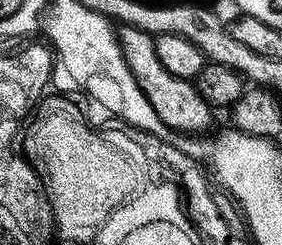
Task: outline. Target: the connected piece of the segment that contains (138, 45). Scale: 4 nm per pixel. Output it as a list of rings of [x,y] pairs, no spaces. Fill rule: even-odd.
[[[121,26],[116,29],[116,33],[117,43],[120,44],[123,58],[127,62],[127,70],[131,70],[131,78],[135,78],[139,90],[143,90],[147,102],[151,102],[151,108],[155,110],[155,114],[159,114],[165,126],[182,134],[203,131],[212,122],[215,112],[197,93],[196,83],[175,78],[175,74],[171,74],[171,70],[167,70],[167,66],[159,62],[157,41],[150,32]]]

